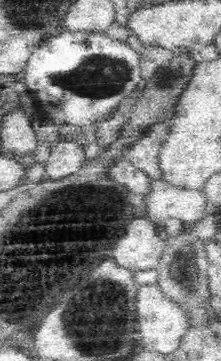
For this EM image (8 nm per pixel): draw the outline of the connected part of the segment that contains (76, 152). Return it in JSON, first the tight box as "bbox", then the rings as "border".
{"bbox":[42,140,87,178],"border":[[[58,140],[52,144],[48,162],[42,170],[48,170],[48,178],[64,178],[77,173],[87,162],[84,145],[80,141]]]}

